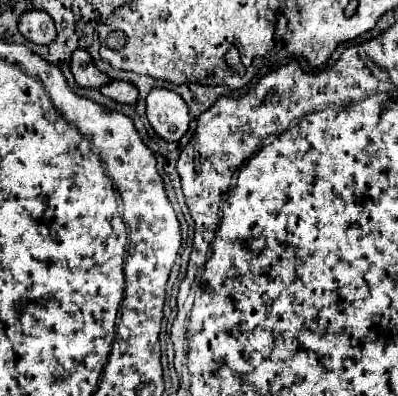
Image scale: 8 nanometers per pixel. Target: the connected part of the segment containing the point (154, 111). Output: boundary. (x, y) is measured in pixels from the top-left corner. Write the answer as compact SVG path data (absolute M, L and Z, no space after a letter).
M152 89L146 97L146 117L164 141L178 141L188 131L190 115L184 99L170 89Z

